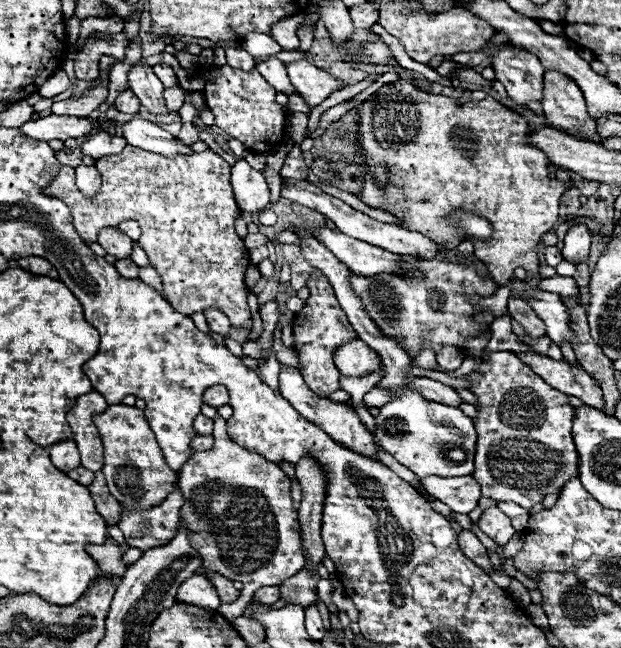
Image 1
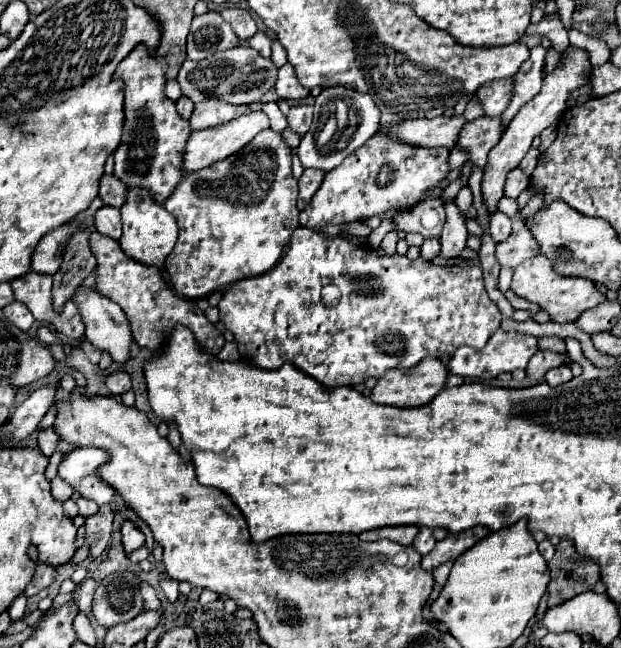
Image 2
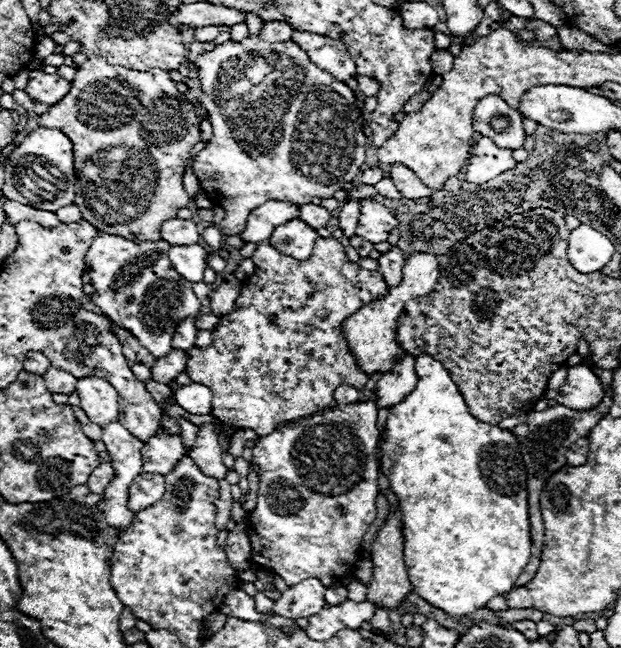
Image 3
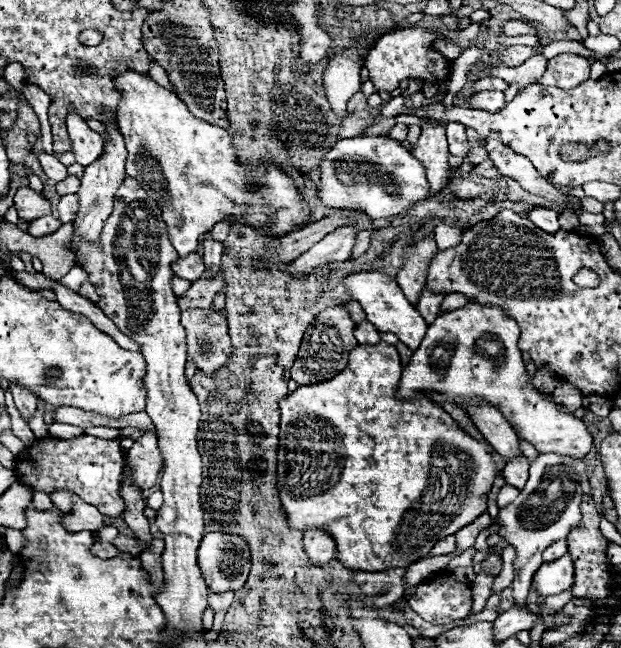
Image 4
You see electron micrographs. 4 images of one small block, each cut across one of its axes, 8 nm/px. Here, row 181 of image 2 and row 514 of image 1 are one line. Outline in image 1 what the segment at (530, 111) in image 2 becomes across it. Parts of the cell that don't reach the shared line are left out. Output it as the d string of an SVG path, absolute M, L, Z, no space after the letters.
M496 506L484 510L484 514L480 516L480 520L476 524L486 536L490 536L500 546L504 546L516 532L510 524L510 518L504 512L500 512Z

